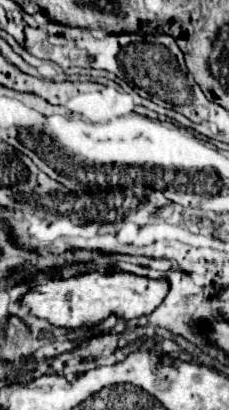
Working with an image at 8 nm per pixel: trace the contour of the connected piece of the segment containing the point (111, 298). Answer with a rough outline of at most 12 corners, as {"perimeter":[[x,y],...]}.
{"perimeter":[[123,271],[47,281],[21,297],[55,327],[151,315],[165,279]]}

